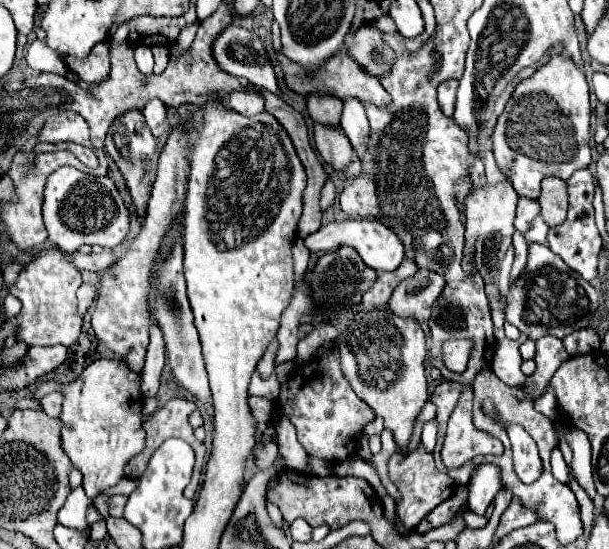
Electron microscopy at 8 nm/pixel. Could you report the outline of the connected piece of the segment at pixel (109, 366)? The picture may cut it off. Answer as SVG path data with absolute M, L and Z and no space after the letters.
M96 360L78 380L60 386L64 392L62 422L62 448L72 464L84 476L84 490L88 498L96 498L104 488L114 486L124 478L126 462L144 450L142 430L142 392L140 374L134 374L122 360Z

